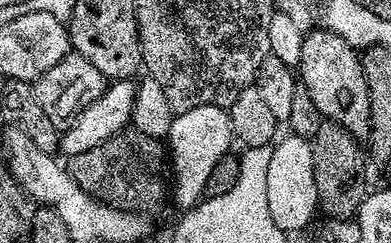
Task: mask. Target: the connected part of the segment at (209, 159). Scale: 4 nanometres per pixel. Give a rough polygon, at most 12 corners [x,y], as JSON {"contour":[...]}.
{"contour":[[223,107],[175,113],[172,202],[188,211],[231,153]]}

